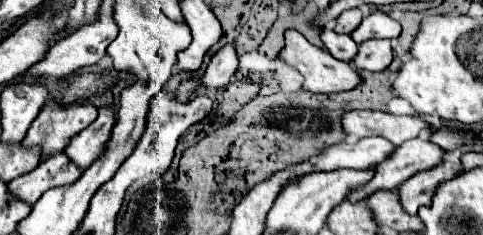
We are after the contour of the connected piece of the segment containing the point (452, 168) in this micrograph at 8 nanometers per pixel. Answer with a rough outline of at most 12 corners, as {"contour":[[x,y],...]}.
{"contour":[[441,161],[399,187],[407,213],[431,205],[437,185],[461,175],[461,161]]}

